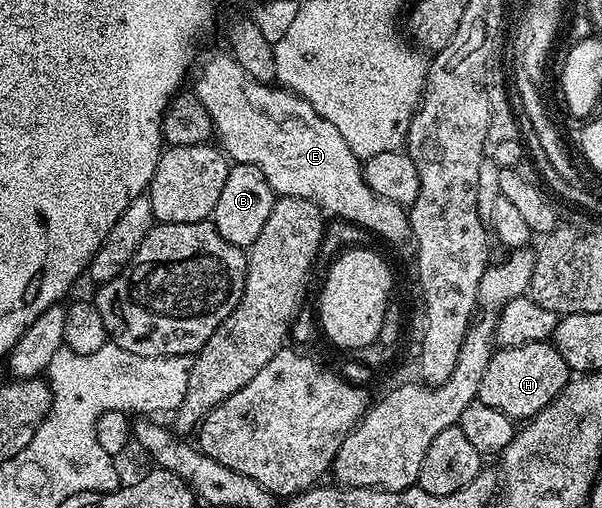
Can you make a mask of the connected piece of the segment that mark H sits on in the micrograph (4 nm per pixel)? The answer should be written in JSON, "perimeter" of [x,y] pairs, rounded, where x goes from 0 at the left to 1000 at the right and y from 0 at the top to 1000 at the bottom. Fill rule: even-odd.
{"perimeter":[[[914,673],[880,675],[857,683],[829,683],[806,719],[806,734],[799,742],[794,791],[814,797],[819,805],[839,813],[852,829],[880,829],[892,813],[899,813],[940,764],[952,744],[952,732],[944,722],[939,703]]]}

